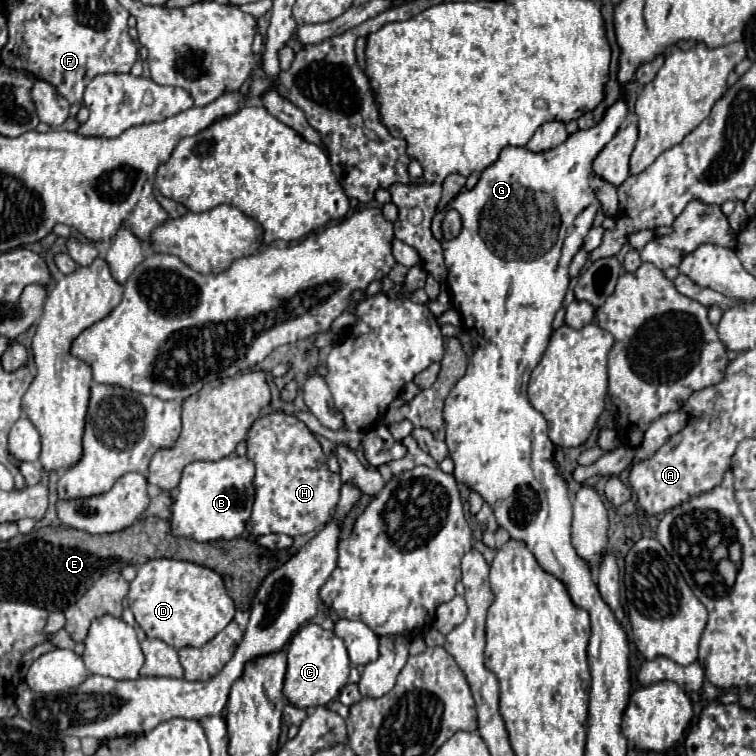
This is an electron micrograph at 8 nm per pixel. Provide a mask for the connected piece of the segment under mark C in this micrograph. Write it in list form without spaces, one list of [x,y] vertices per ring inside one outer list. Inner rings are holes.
[[[310,622],[302,626],[286,646],[286,654],[288,654],[288,672],[284,678],[282,694],[290,700],[290,704],[298,708],[326,706],[328,702],[336,700],[340,690],[348,684],[350,662],[346,646],[334,632],[324,630],[318,624]]]

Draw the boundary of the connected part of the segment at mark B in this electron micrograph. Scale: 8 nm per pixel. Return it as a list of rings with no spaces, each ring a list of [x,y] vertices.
[[[226,456],[216,462],[188,464],[170,506],[172,534],[196,542],[232,540],[246,530],[254,502],[254,464],[246,456]]]

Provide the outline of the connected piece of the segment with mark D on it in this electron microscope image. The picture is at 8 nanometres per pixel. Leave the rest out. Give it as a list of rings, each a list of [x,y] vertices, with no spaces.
[[[148,560],[138,566],[136,578],[130,582],[128,592],[128,606],[136,616],[136,622],[150,638],[164,640],[166,644],[178,648],[184,646],[204,646],[208,640],[212,640],[220,630],[228,626],[228,622],[234,618],[234,602],[228,596],[222,578],[204,566],[198,566],[194,562],[182,562],[182,560]]]

